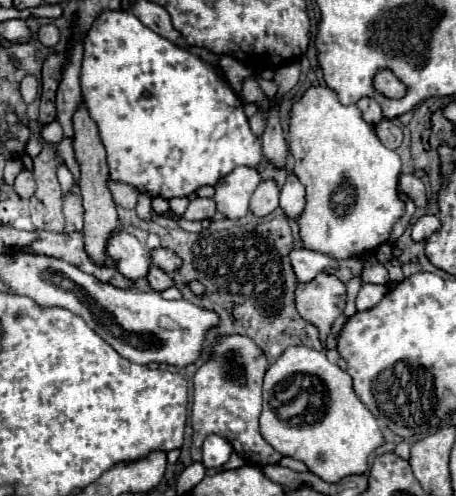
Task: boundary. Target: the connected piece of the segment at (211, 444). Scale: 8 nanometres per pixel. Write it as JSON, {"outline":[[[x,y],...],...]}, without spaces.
{"outline":[[[210,435],[202,445],[202,463],[204,467],[222,467],[228,463],[230,453],[232,453],[232,447],[226,439],[218,435]]]}

